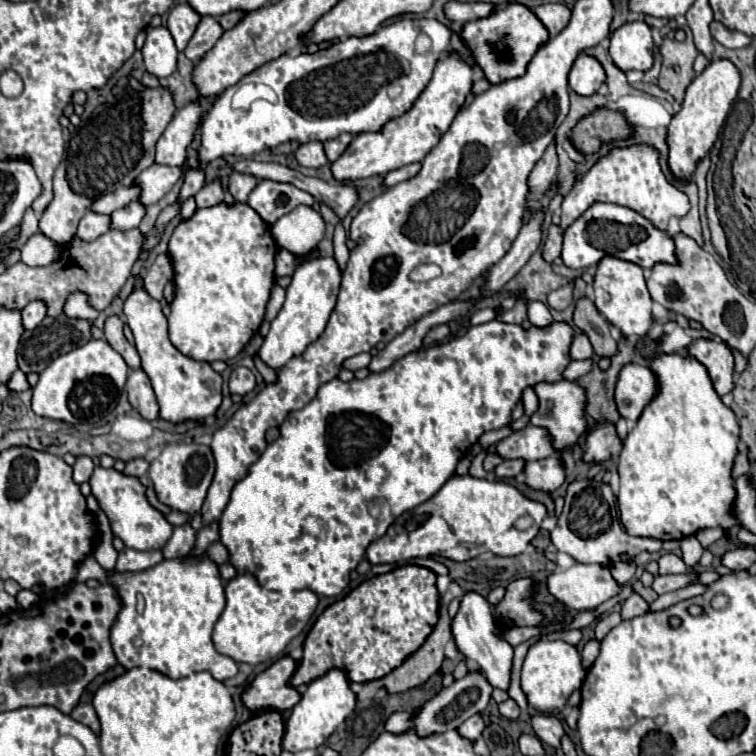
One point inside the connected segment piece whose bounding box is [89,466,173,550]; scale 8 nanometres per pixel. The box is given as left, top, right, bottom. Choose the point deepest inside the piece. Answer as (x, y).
(123, 498)

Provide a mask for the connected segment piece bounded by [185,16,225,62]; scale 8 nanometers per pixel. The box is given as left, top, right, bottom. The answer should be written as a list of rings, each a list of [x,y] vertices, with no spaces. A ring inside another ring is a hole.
[[[213,16],[201,18],[201,22],[199,22],[199,26],[197,26],[193,38],[191,38],[191,42],[185,48],[185,56],[189,60],[193,60],[193,62],[199,60],[201,56],[205,56],[215,46],[215,42],[221,38],[223,32],[225,30],[217,22],[217,18],[213,18]]]

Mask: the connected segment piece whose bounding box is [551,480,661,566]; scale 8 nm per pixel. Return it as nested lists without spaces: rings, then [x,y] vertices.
[[[575,480],[567,488],[565,508],[559,516],[557,526],[551,530],[551,542],[559,552],[569,554],[575,562],[595,562],[601,566],[611,566],[619,560],[633,560],[643,550],[661,550],[661,540],[635,538],[625,532],[625,528],[619,522],[617,500],[609,484],[593,480]]]

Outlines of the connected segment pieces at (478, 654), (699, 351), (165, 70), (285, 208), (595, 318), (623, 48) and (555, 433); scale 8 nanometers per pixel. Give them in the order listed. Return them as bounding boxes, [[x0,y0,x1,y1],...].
[[451,592,513,690],[687,340,733,396],[141,26,177,78],[247,180,314,224],[573,296,617,360],[609,20,653,70],[531,380,587,450]]

